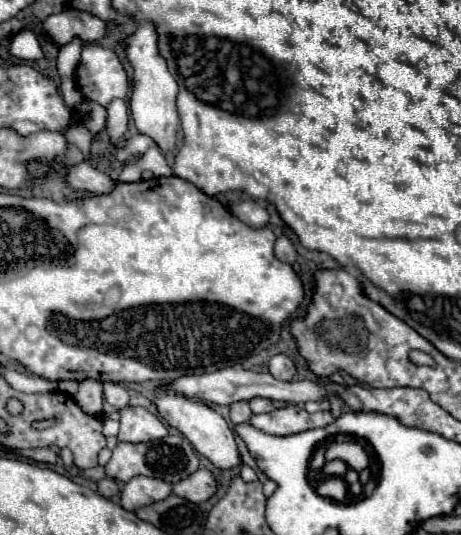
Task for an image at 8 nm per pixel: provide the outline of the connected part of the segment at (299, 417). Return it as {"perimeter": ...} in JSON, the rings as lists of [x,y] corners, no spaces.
{"perimeter":[[[292,404],[284,408],[276,408],[274,412],[268,412],[268,414],[254,414],[250,418],[252,426],[274,436],[288,436],[288,434],[310,430],[310,428],[322,428],[332,422],[334,418],[330,412],[310,414],[304,408],[298,408]]]}

